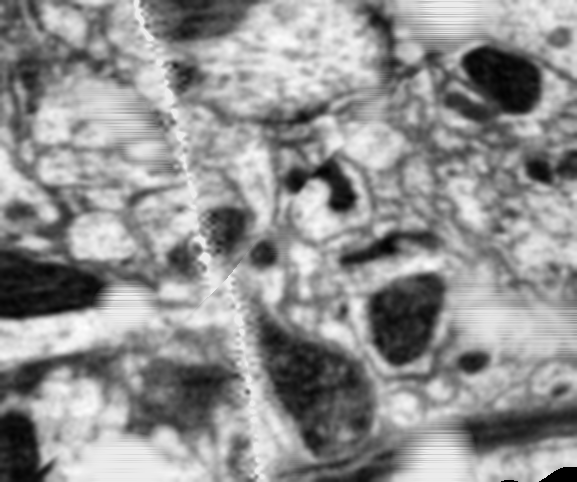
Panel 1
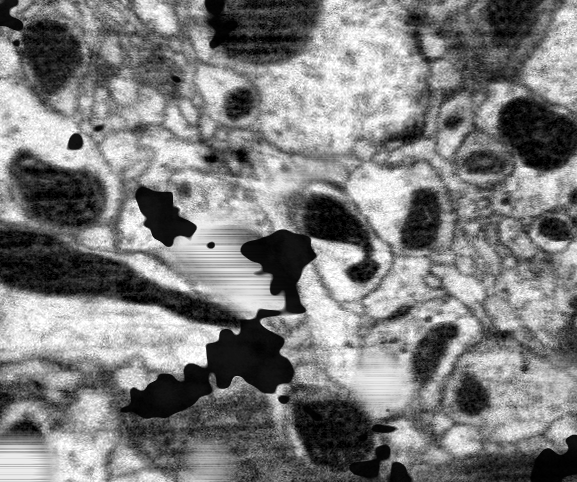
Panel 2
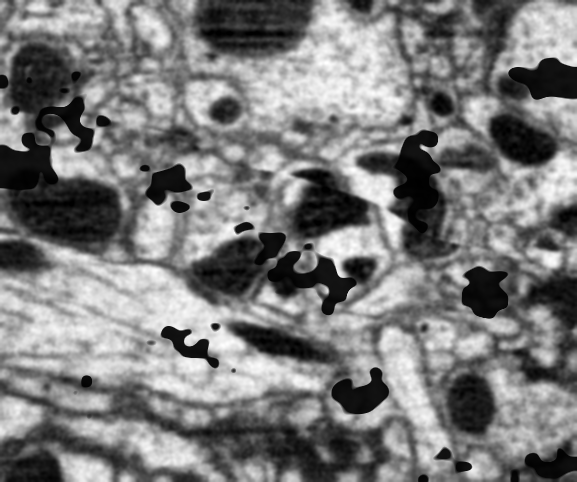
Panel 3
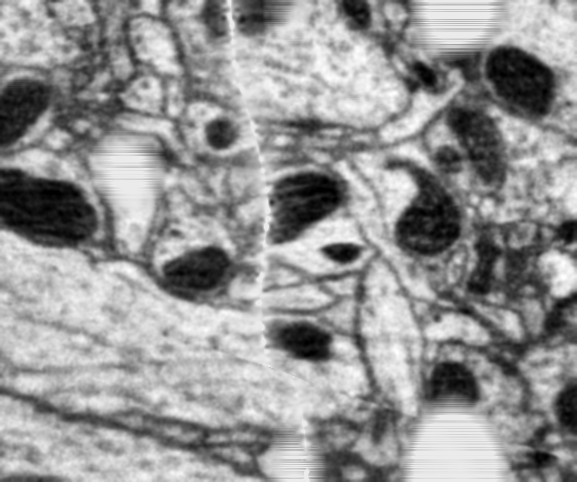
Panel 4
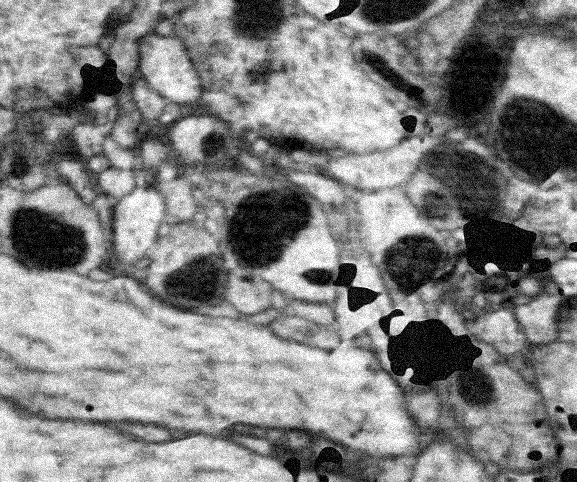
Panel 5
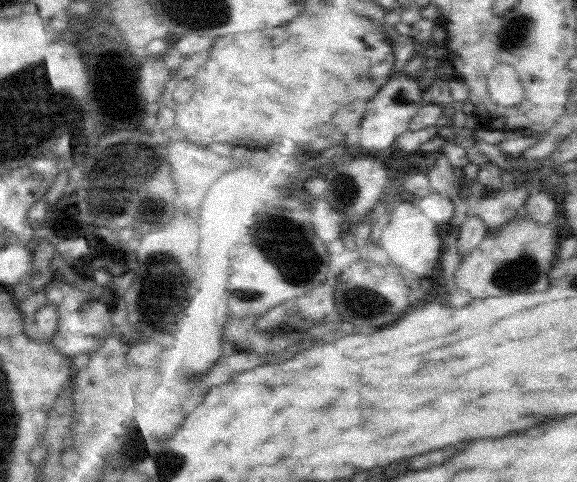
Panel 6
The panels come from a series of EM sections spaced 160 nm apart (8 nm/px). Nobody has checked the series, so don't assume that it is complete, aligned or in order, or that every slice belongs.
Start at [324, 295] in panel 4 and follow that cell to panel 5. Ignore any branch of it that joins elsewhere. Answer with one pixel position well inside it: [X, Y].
[295, 328]

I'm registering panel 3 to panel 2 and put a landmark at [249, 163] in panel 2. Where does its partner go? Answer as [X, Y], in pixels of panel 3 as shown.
[246, 153]

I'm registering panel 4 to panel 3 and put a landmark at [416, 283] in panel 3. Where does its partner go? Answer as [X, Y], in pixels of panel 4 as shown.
[411, 265]

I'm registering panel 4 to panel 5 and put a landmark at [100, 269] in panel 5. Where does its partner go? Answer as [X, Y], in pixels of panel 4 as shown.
[106, 256]

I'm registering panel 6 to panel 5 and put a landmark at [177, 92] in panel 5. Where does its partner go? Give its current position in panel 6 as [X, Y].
[390, 115]

